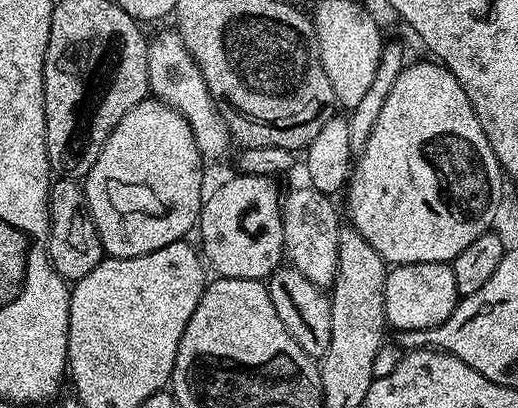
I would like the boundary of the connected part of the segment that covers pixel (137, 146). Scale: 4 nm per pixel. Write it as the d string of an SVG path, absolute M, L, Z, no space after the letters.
M147 97L139 105L135 105L135 109L127 112L123 117L123 121L119 121L119 125L115 125L111 137L107 137L107 145L103 145L103 153L99 153L99 161L95 161L95 165L91 165L89 174L83 180L85 204L89 206L89 215L95 221L95 229L101 238L102 252L111 259L130 259L131 257L143 257L147 253L155 253L159 249L163 249L163 245L182 242L188 236L185 234L192 227L194 230L199 223L203 202L203 191L201 195L201 165L203 165L203 158L200 149L196 147L192 127L174 108L169 107L156 97Z

